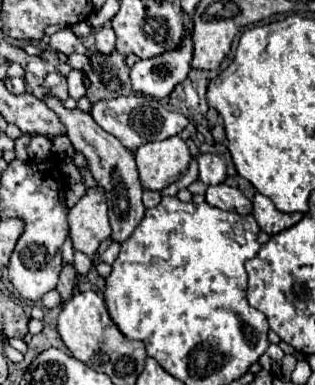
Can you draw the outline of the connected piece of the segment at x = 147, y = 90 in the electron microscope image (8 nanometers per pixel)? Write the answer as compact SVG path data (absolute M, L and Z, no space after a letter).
M186 34L178 50L164 52L162 56L150 60L138 60L130 70L132 88L154 98L166 98L174 86L188 76L190 60L192 44Z

